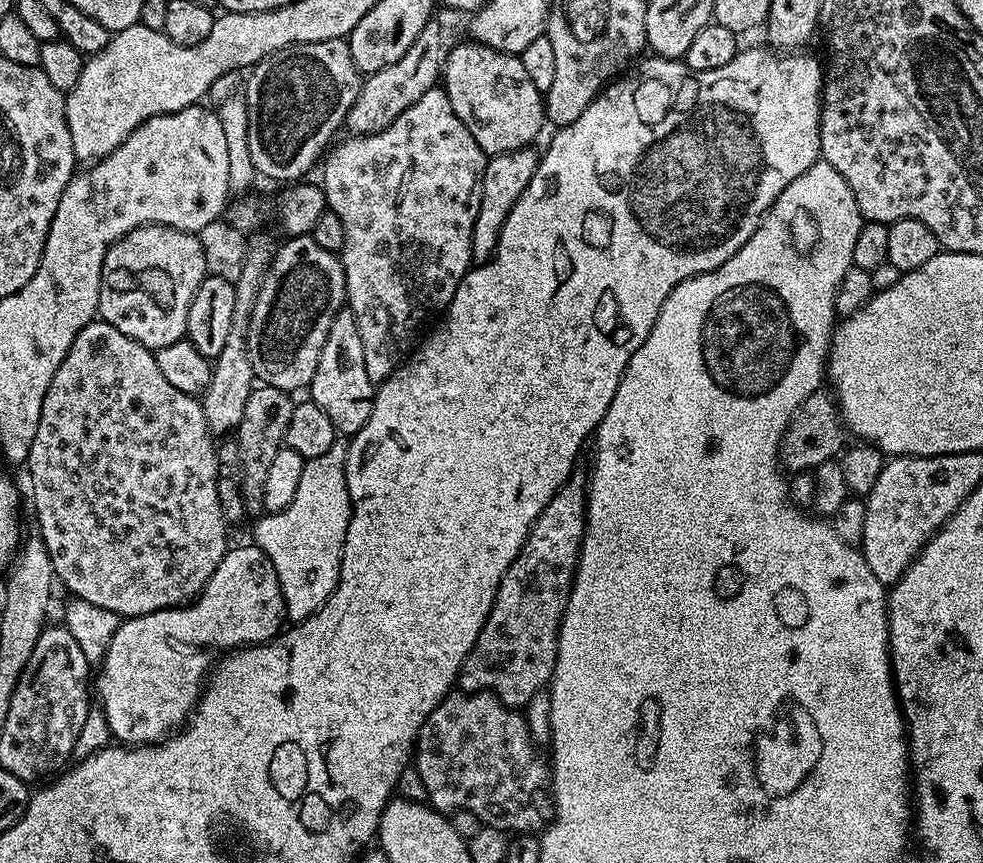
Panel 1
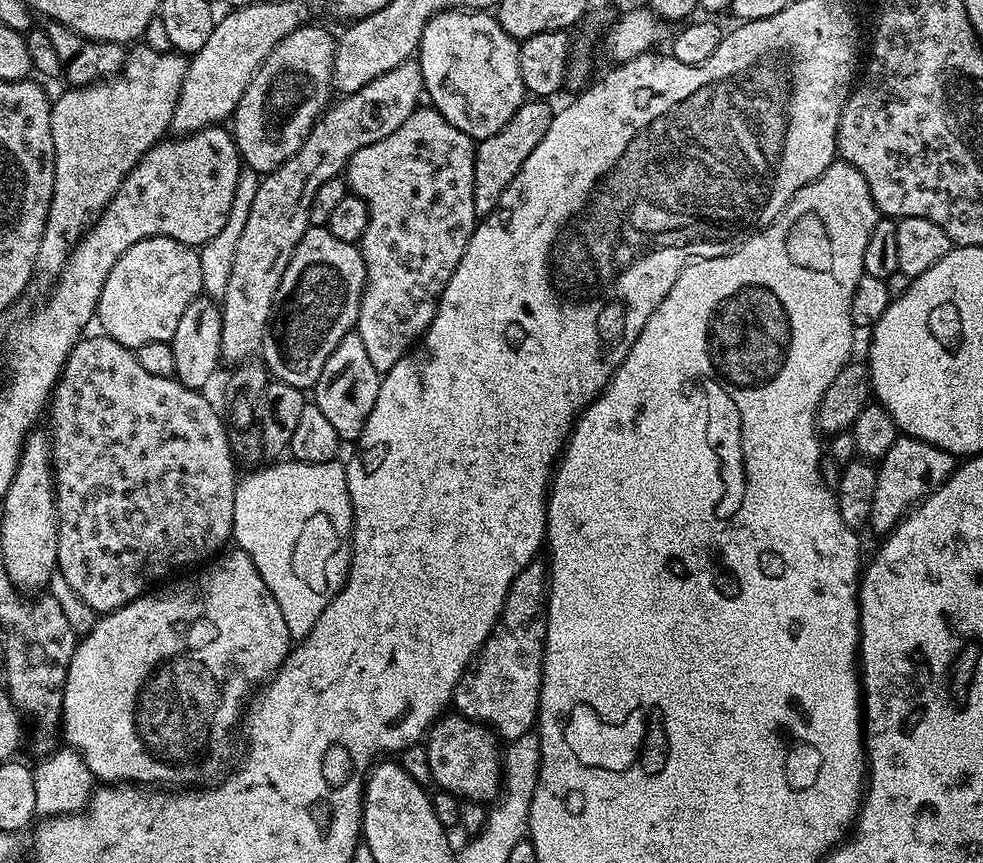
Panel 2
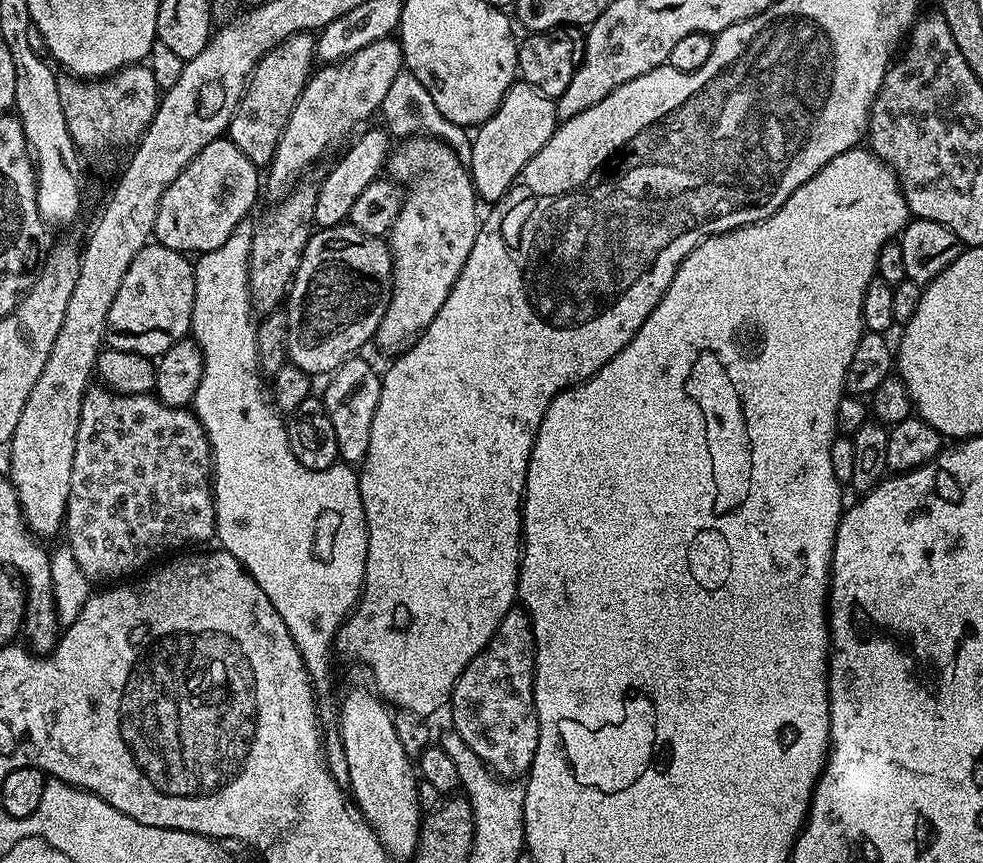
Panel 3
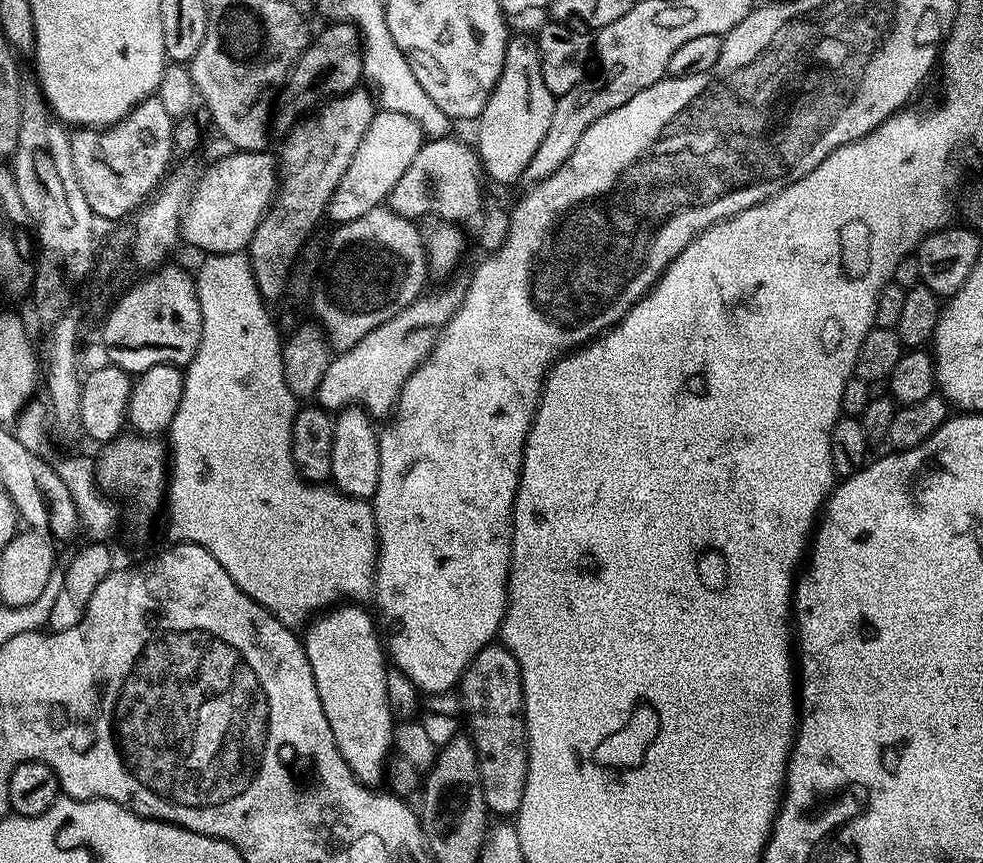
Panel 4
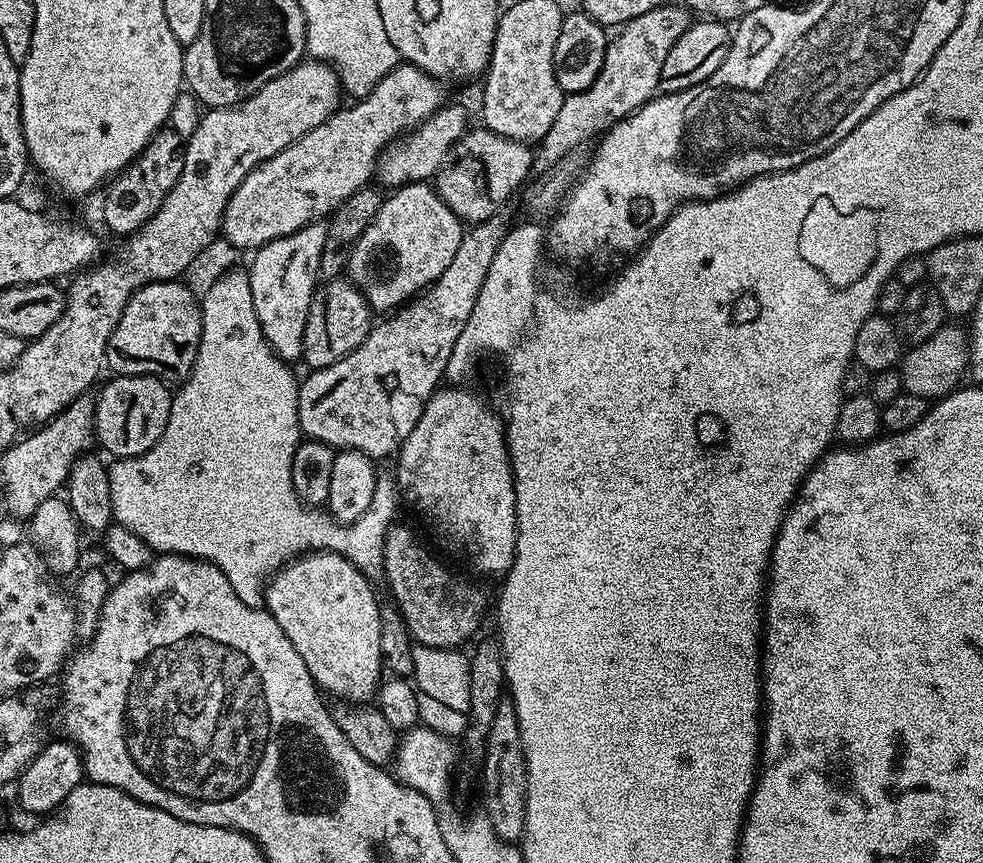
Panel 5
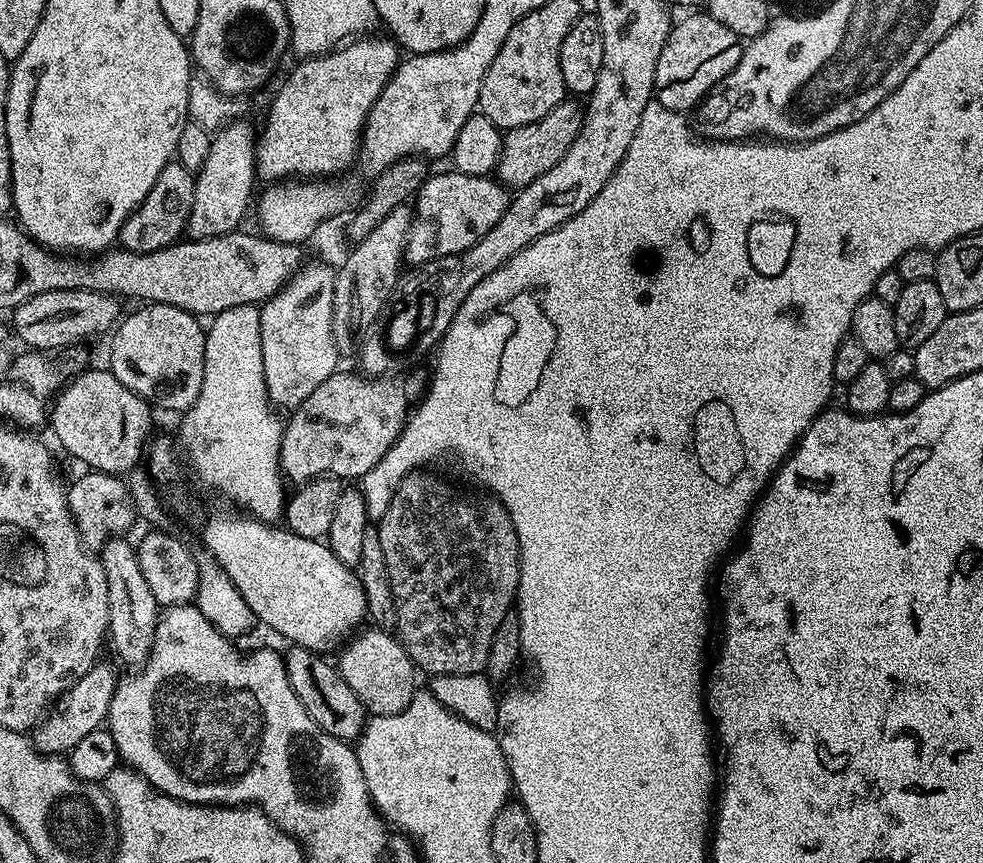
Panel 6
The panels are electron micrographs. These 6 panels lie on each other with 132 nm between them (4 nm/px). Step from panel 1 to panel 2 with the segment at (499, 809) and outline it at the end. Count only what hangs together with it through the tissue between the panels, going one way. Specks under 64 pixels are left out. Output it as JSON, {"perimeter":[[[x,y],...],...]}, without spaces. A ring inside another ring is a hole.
{"perimeter":[[[459,714],[448,715],[441,715],[428,729],[423,745],[426,758],[430,758],[432,784],[468,802],[495,801],[502,788],[502,748],[496,733],[476,720],[467,720]]]}

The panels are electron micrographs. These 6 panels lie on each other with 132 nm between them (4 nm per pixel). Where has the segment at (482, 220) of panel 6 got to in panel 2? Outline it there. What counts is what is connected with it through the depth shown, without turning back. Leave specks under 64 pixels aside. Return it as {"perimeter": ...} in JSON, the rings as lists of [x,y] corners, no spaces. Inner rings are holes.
{"perimeter":[[[326,226],[308,227],[290,258],[290,266],[286,266],[286,274],[282,274],[282,282],[278,282],[272,316],[264,335],[262,359],[275,379],[305,390],[315,385],[322,374],[322,366],[326,366],[326,358],[334,354],[334,346],[356,327],[365,282],[366,266],[357,245],[334,238]]]}

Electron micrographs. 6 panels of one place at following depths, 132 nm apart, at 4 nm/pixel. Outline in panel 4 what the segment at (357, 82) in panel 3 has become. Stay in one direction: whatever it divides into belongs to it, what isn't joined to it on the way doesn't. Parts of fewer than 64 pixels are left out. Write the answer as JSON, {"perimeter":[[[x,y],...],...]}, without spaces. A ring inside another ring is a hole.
{"perimeter":[[[357,86],[351,92],[343,92],[341,96],[333,96],[321,103],[315,111],[301,119],[305,119],[301,124],[300,121],[293,123],[283,137],[284,145],[278,151],[278,191],[268,213],[262,222],[258,222],[258,230],[254,230],[254,238],[246,249],[254,278],[258,282],[258,290],[264,295],[265,301],[279,301],[283,297],[288,275],[297,267],[298,257],[315,233],[312,231],[316,223],[325,219],[330,198],[338,182],[342,182],[342,174],[346,174],[346,166],[350,166],[350,158],[354,158],[354,150],[358,150],[358,142],[362,142],[362,134],[366,134],[366,126],[370,126],[377,111],[378,105],[373,93],[367,87]]]}

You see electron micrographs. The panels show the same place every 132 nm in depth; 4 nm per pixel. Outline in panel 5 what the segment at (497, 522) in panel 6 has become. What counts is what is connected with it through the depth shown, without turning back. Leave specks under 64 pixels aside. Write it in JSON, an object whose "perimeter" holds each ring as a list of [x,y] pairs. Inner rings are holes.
{"perimeter":[[[400,522],[393,523],[386,534],[384,543],[384,574],[383,579],[388,580],[388,588],[392,591],[391,599],[400,609],[402,618],[408,627],[408,634],[415,643],[434,648],[459,649],[480,628],[484,620],[484,607],[488,600],[484,592],[476,584],[467,584],[464,580],[455,580],[452,572],[436,556],[431,556],[420,545],[420,540]]]}

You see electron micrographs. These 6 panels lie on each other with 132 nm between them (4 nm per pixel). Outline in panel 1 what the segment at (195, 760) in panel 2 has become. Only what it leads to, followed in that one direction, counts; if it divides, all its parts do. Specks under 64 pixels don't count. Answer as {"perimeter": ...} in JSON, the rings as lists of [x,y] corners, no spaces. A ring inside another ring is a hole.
{"perimeter":[[[249,546],[249,548],[236,548],[225,552],[221,562],[218,564],[214,574],[210,574],[210,582],[206,582],[206,586],[202,589],[199,596],[195,600],[178,608],[167,608],[166,610],[158,610],[154,614],[142,614],[141,616],[127,617],[121,623],[120,629],[114,634],[114,638],[110,638],[108,648],[104,652],[104,659],[99,661],[98,671],[94,676],[94,696],[100,699],[98,704],[99,711],[104,716],[116,716],[116,708],[122,708],[116,700],[132,700],[132,746],[143,746],[145,744],[159,744],[162,740],[167,740],[187,721],[192,714],[192,709],[196,707],[202,695],[202,689],[206,684],[206,677],[209,675],[210,669],[214,664],[214,655],[212,651],[217,648],[217,653],[224,654],[229,650],[251,646],[253,644],[267,644],[269,640],[273,640],[275,636],[279,636],[286,624],[286,613],[284,610],[284,595],[280,589],[280,583],[276,577],[274,566],[270,562],[270,558],[266,558],[266,554],[261,548]]]}

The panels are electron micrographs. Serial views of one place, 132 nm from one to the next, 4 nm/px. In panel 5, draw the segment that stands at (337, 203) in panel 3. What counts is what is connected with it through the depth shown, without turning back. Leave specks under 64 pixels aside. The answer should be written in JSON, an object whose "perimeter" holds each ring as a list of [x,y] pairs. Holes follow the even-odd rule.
{"perimeter":[[[449,103],[442,106],[429,120],[413,128],[403,138],[394,144],[389,144],[376,163],[375,179],[385,189],[395,190],[403,184],[418,184],[428,182],[439,173],[440,169],[449,163],[453,155],[452,147],[463,141],[466,129],[469,127],[468,112],[460,104]]]}

